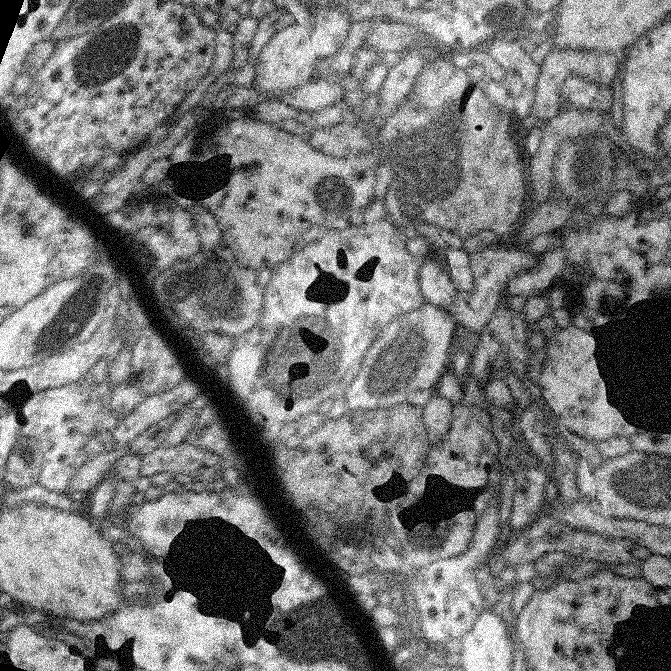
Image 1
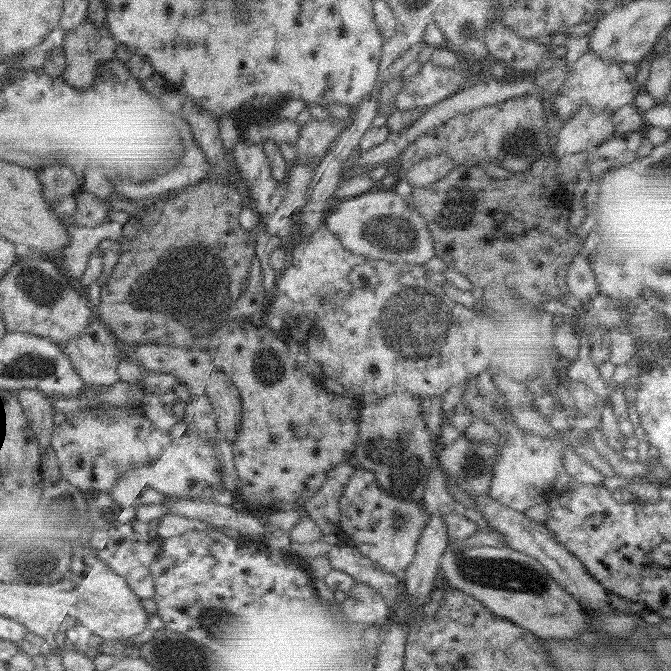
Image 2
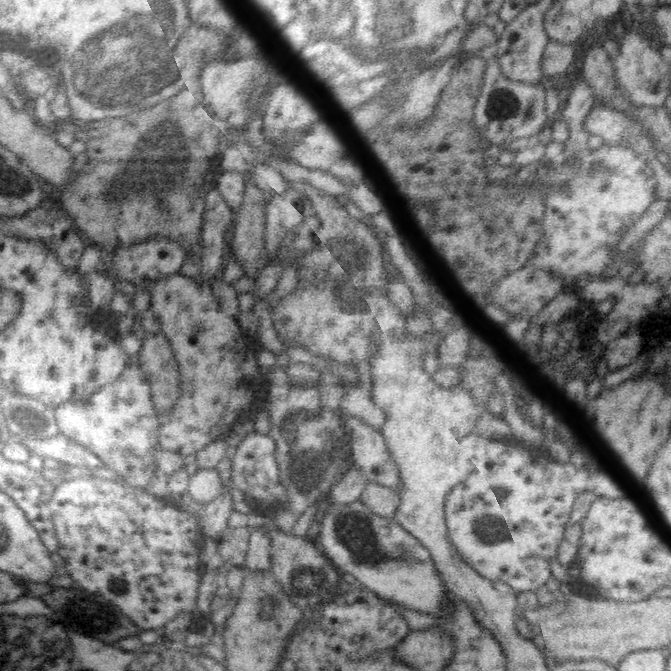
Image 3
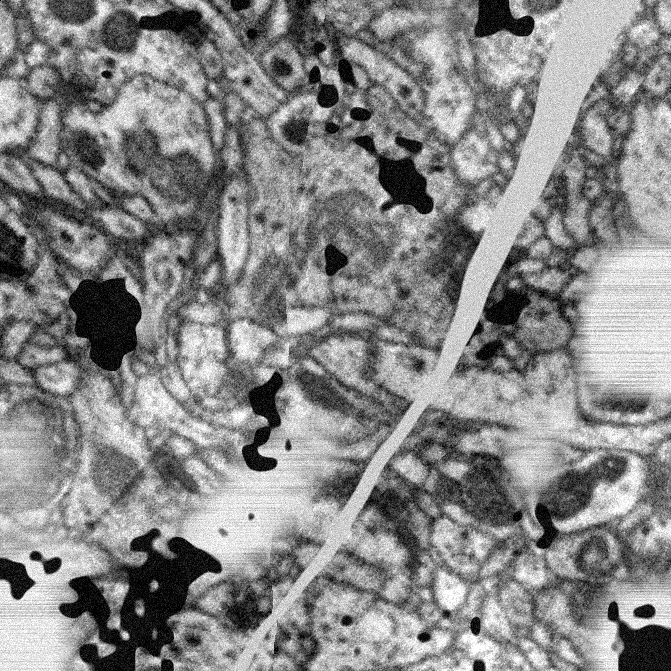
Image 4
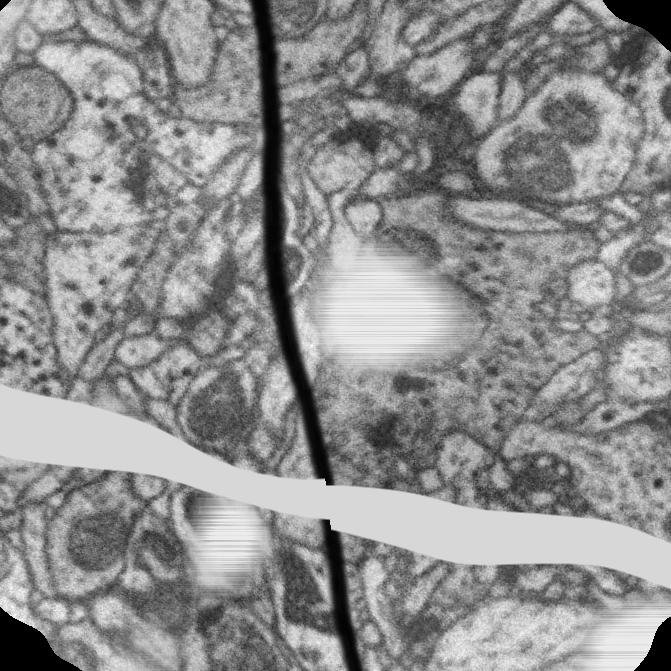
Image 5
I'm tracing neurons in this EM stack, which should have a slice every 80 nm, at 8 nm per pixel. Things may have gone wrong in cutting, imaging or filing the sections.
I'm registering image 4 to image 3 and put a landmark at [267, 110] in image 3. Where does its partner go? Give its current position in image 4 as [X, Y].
[188, 390]

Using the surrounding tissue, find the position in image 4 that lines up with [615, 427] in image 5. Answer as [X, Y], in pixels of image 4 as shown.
[459, 59]

